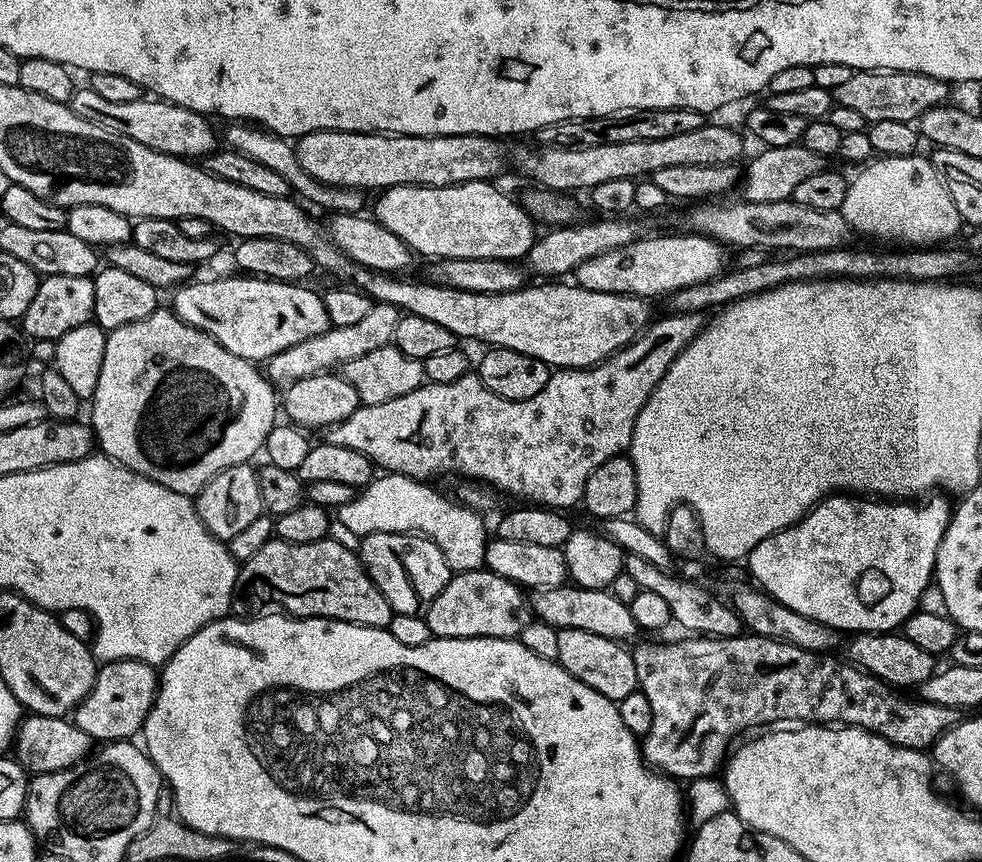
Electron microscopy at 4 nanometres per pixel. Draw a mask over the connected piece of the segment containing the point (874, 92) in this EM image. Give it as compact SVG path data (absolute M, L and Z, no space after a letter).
M853 70L842 86L831 91L836 104L862 114L865 122L906 122L919 121L926 110L939 104L949 103L949 85L945 81L927 76L921 72L894 72L891 70Z

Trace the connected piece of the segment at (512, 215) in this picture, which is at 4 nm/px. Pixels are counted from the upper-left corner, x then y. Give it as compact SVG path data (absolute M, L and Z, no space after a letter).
M486 180L441 188L402 184L383 189L370 212L378 223L390 230L390 234L398 234L398 238L402 238L404 245L411 248L417 257L523 261L537 240L537 225L519 199L511 200L494 185Z

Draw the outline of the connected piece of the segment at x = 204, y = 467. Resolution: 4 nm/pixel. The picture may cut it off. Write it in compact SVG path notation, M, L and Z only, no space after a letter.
M157 307L155 312L138 322L130 322L126 326L118 326L107 333L106 354L102 354L102 374L98 374L98 386L90 398L92 404L92 420L90 427L94 433L95 443L99 451L117 464L146 477L156 484L166 486L183 496L195 497L210 482L210 478L218 475L223 468L247 464L255 452L259 453L264 447L273 424L278 420L278 392L271 380L263 371L260 372L251 360L244 360L238 354L230 354L210 334L182 322L176 313L167 307Z

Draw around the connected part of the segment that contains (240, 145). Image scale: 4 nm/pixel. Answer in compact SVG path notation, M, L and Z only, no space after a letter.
M232 122L229 123L227 127L228 129L222 132L223 143L229 148L246 154L246 158L254 158L254 162L262 162L262 166L267 166L270 170L277 171L282 178L286 178L289 189L291 189L301 201L309 200L309 202L304 202L307 202L309 205L317 204L320 208L329 208L329 213L332 214L338 212L355 212L360 214L365 211L365 193L361 191L361 189L341 188L339 186L318 182L318 178L310 178L310 174L306 174L306 170L302 170L302 166L298 162L296 145L291 139L277 136L274 132L242 122Z

